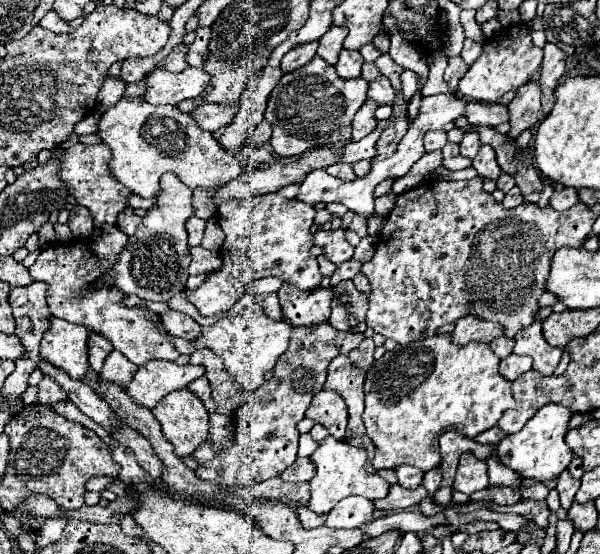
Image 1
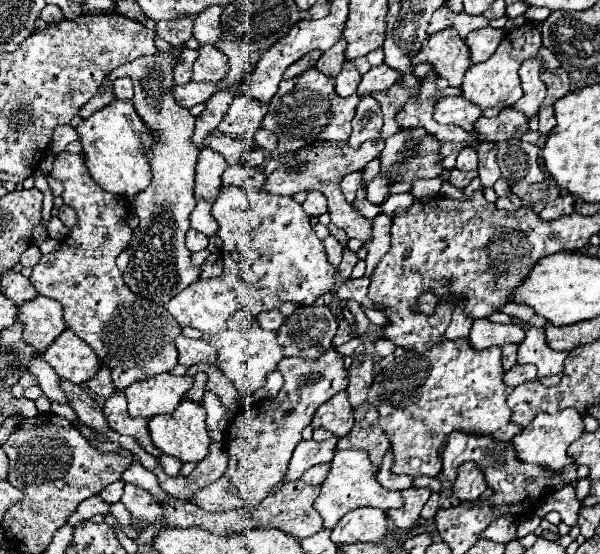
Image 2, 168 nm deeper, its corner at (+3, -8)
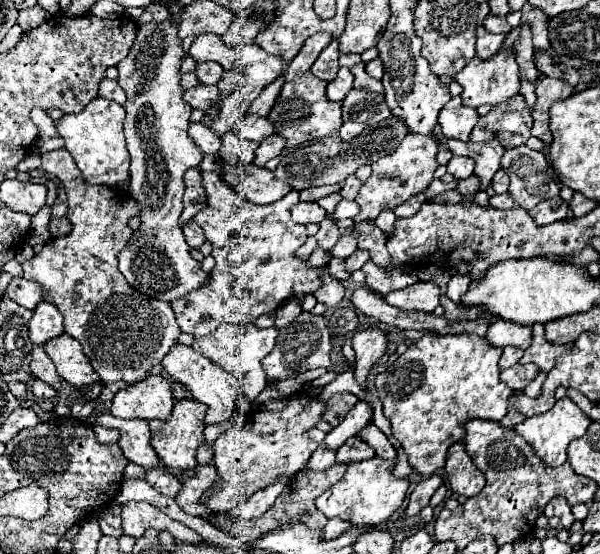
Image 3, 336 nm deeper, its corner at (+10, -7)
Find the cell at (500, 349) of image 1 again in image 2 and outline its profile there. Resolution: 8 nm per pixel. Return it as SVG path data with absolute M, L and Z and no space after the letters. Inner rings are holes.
M505 345L503 347L503 367L505 367L505 371L517 365L515 359L517 359L517 345Z

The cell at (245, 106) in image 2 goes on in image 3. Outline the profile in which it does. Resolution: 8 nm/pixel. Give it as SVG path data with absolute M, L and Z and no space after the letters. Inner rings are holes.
M278 78L278 80L274 80L270 86L266 86L266 90L262 90L262 94L260 94L252 104L250 104L248 114L268 116L268 112L270 112L272 104L274 104L274 100L276 100L276 96L280 94L282 84L284 84L284 78Z

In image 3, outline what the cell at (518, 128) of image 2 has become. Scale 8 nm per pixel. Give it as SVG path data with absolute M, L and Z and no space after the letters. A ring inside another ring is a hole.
M514 96L498 106L494 106L486 116L478 120L474 126L470 140L486 142L498 140L504 148L514 148L526 144L530 138L532 116L524 102L524 96Z

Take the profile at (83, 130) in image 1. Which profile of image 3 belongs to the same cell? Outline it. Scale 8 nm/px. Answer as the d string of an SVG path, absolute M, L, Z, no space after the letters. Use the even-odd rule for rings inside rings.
M34 108L30 116L34 118L34 122L36 122L36 126L38 126L38 132L40 132L40 136L46 136L46 138L56 138L56 136L58 136L54 120L52 120L52 118L50 118L50 116L48 116L44 110L40 110L40 108Z

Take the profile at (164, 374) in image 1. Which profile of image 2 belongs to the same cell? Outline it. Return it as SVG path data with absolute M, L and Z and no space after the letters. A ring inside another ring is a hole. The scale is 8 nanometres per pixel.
M161 373L161 375L155 375L155 377L149 377L145 381L137 381L133 385L129 385L125 389L125 397L127 397L127 413L131 417L155 417L155 415L165 415L165 413L173 413L177 409L177 405L181 403L185 391L193 385L193 377L189 375L183 375L183 377L175 377L171 373Z

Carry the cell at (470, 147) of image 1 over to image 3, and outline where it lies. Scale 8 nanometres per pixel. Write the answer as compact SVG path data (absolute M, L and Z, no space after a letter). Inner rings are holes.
M452 156L452 162L448 164L448 172L456 180L472 176L472 170L474 170L474 160L468 158L468 156Z

